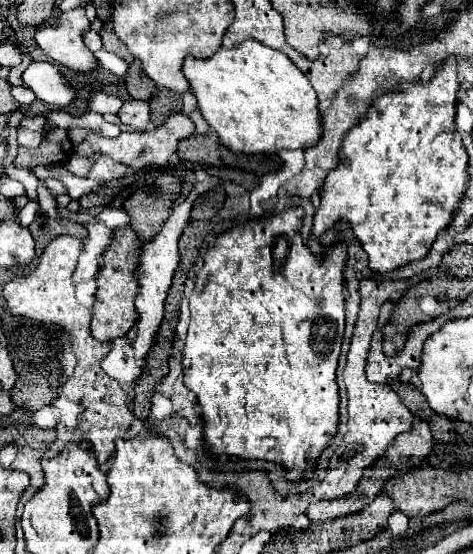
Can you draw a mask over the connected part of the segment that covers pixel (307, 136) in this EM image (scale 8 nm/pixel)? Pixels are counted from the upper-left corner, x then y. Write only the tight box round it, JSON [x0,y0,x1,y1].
[183,39,323,153]

